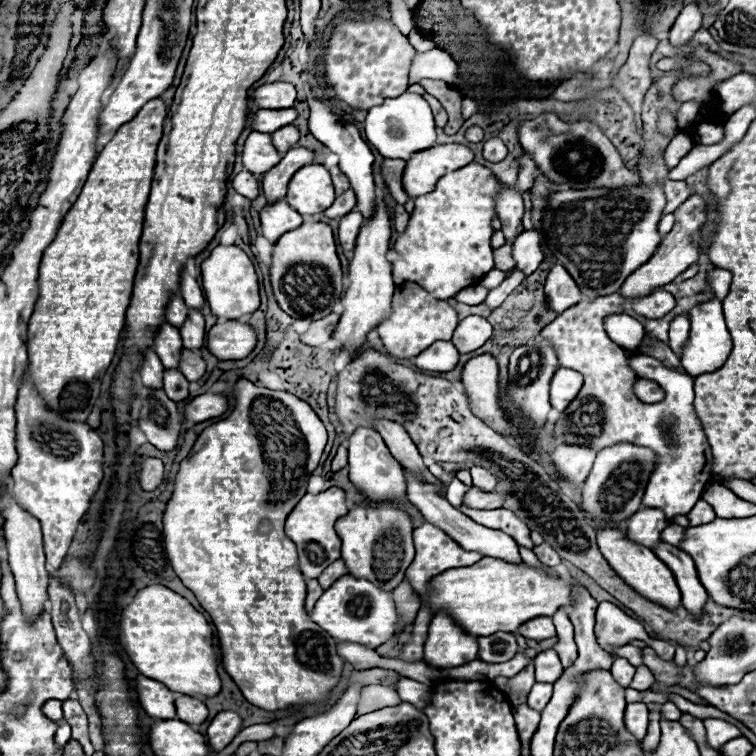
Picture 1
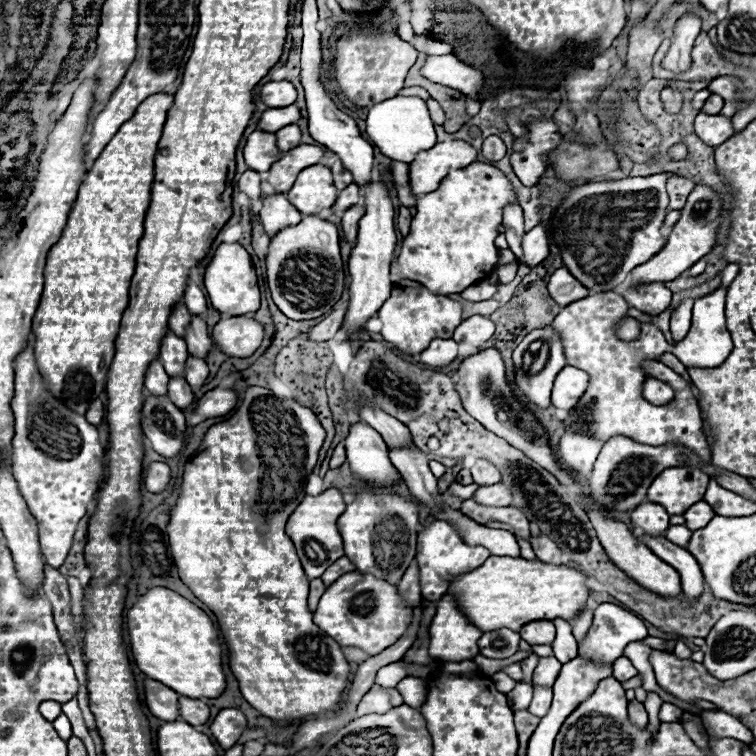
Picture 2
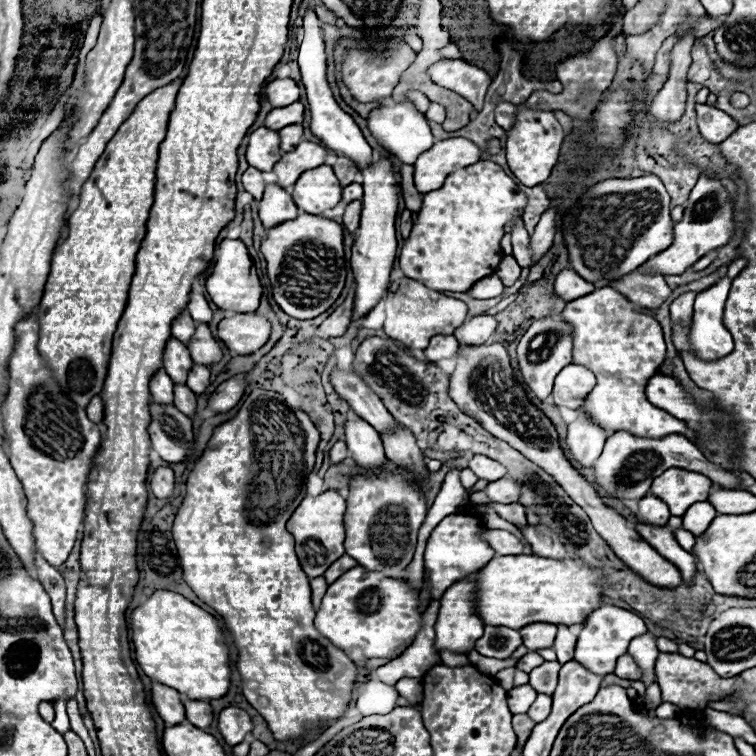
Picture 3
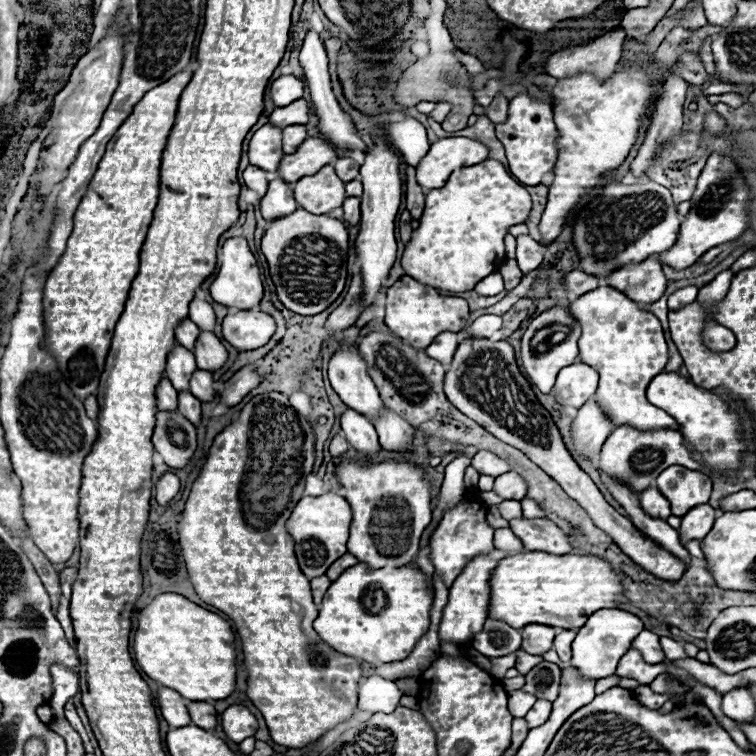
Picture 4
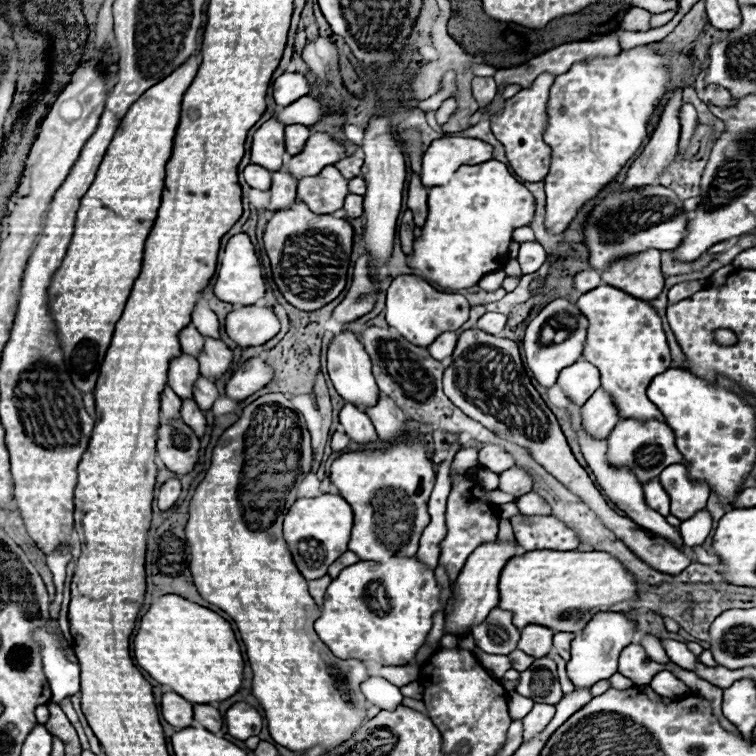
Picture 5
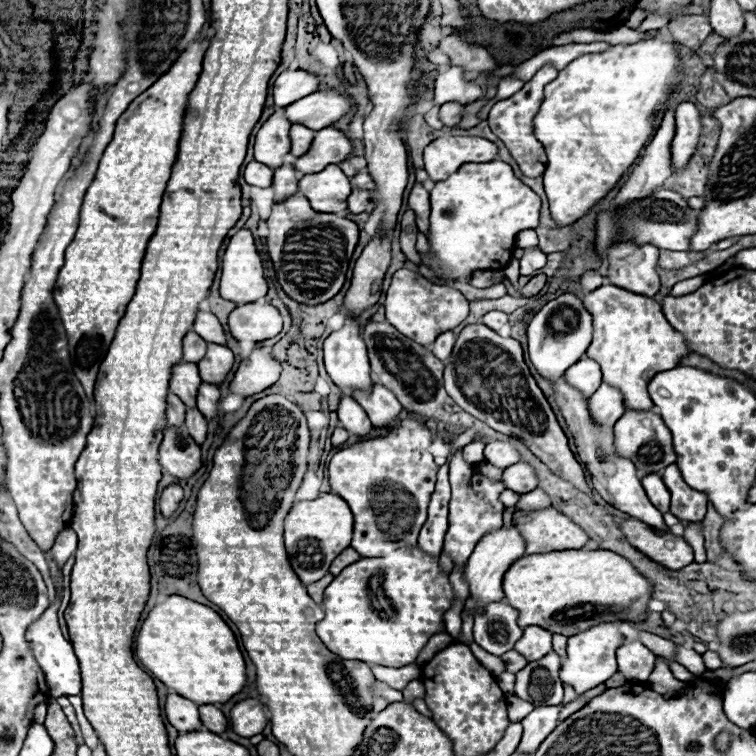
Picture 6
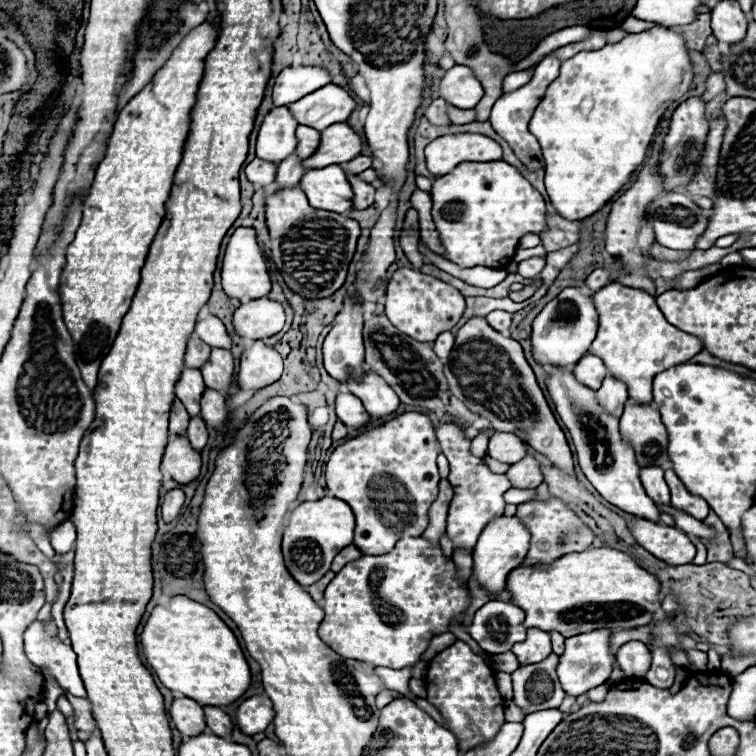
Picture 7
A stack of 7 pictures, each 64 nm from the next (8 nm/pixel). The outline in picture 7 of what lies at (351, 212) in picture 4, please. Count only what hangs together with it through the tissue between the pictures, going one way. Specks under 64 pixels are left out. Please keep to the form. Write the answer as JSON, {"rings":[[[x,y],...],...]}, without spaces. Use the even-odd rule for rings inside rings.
{"rings":[[[348,174],[348,180],[354,190],[354,208],[362,210],[362,208],[372,206],[374,204],[374,188],[368,182],[364,182],[358,174]]]}

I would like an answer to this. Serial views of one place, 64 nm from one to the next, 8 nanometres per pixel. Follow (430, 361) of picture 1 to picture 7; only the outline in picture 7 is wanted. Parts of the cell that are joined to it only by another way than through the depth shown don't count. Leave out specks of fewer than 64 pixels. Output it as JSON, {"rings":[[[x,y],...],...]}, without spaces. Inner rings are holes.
{"rings":[[[442,332],[436,342],[434,342],[434,352],[440,356],[440,358],[448,358],[450,350],[454,346],[454,334],[452,332]]]}

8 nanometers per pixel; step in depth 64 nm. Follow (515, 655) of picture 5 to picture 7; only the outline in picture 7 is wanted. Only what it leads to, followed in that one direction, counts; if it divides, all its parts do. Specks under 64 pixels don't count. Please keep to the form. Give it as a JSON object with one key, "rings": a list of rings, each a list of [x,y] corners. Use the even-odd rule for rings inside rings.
{"rings":[[[512,652],[498,654],[498,656],[490,656],[490,658],[492,658],[492,664],[494,664],[494,668],[496,668],[498,672],[508,672],[508,674],[512,674],[512,672],[520,666],[520,662],[516,660],[516,656],[514,656]]]}

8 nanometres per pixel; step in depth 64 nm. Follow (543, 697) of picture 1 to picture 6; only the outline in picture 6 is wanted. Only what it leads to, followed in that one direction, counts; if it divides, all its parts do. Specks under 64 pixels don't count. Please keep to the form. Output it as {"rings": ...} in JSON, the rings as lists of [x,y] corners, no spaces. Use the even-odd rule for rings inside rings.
{"rings":[[[560,706],[534,708],[522,720],[524,734],[522,734],[522,742],[520,742],[520,746],[518,746],[516,752],[534,754],[536,748],[542,744],[542,740],[548,736],[548,732],[552,732],[552,728],[556,728],[558,716],[560,716]]]}

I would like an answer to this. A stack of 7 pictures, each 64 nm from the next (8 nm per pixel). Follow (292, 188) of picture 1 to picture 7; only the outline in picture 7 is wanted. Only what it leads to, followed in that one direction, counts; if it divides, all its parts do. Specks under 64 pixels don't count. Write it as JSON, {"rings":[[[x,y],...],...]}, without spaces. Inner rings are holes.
{"rings":[[[326,166],[318,170],[308,170],[300,180],[308,202],[314,208],[344,214],[352,210],[352,188],[340,166]]]}

